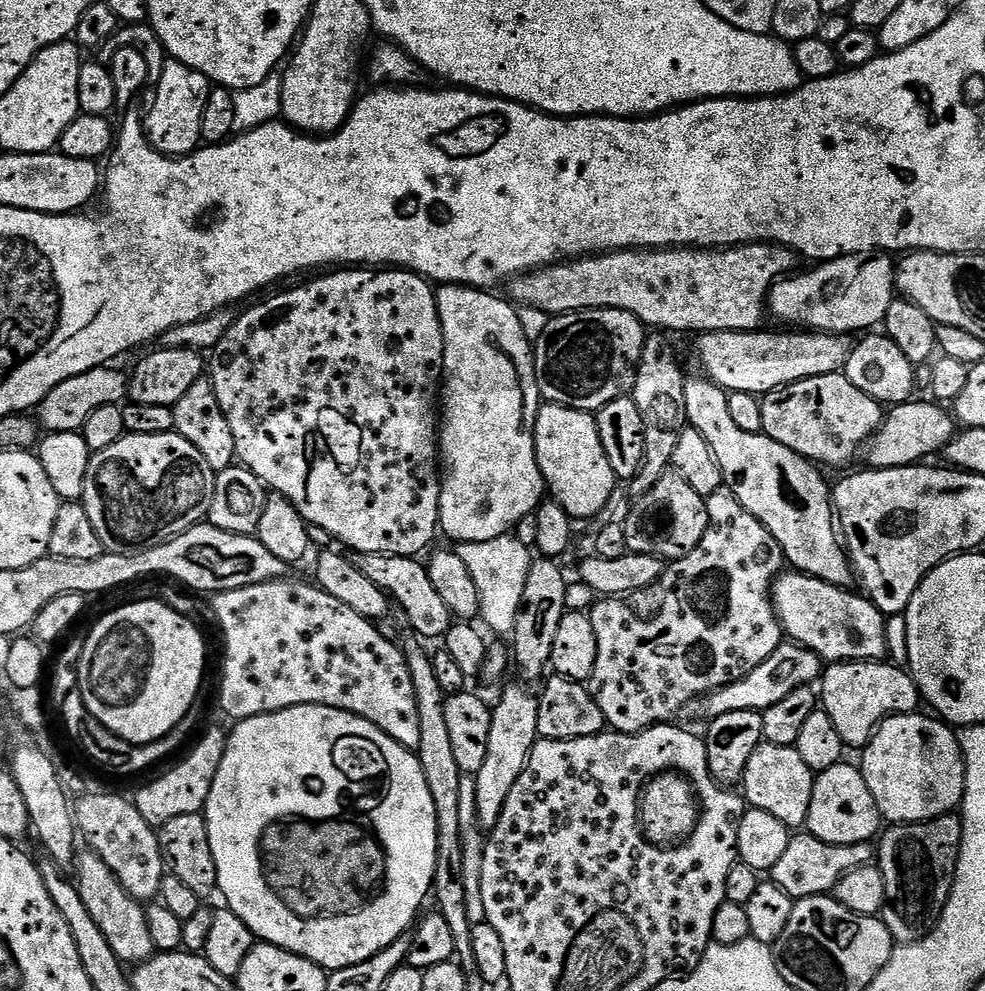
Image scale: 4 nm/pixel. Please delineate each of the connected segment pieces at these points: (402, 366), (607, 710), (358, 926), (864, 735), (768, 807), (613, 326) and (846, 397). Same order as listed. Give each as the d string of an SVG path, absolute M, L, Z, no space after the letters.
M336 270L333 276L324 276L321 280L312 280L301 288L292 288L289 292L280 292L277 296L269 298L265 304L256 304L249 312L240 312L235 324L226 330L222 342L218 342L216 348L210 352L210 379L214 390L218 394L218 406L222 406L222 414L226 414L226 422L230 422L230 434L234 434L234 450L237 461L243 467L249 468L258 479L262 481L265 489L271 490L277 496L285 498L296 507L298 514L309 525L320 526L326 533L332 536L333 541L345 544L353 548L353 553L361 552L384 552L387 556L411 556L419 557L420 551L438 536L440 526L440 482L442 479L441 469L438 467L438 397L442 392L442 381L444 379L444 335L442 334L442 322L440 311L436 305L436 293L433 285L407 270Z
M725 488L707 497L707 516L707 530L698 546L688 556L673 561L665 569L665 573L660 580L666 590L664 604L656 615L651 618L639 617L629 607L627 601L620 598L599 599L589 609L588 613L591 624L594 626L594 634L598 638L598 658L594 662L592 677L586 682L586 687L591 692L594 702L598 702L598 710L602 710L609 729L635 734L644 732L647 728L653 728L655 724L667 724L675 721L677 719L675 716L683 708L685 711L692 701L699 700L700 697L718 690L730 682L738 682L746 674L750 674L750 670L762 666L762 662L766 662L766 658L770 658L770 654L774 654L774 650L782 643L780 620L777 618L776 610L772 606L772 585L777 577L781 575L786 561L784 552L778 546L774 534L770 534L770 530L766 530L766 526L762 526L762 522L758 522L758 518L754 518L754 514L747 512L734 498L732 492Z
M303 704L281 712L255 716L239 721L233 728L236 729L227 733L228 745L222 754L222 766L218 766L218 774L214 774L214 786L210 786L210 798L205 802L202 813L208 823L210 850L214 850L214 866L218 870L220 883L218 892L221 897L224 895L223 903L238 914L246 926L250 926L257 941L298 954L319 968L335 970L374 958L374 954L390 946L417 923L421 915L420 907L433 891L432 879L438 850L436 811L434 798L430 798L430 786L426 786L426 774L422 774L415 751L394 742L394 738L361 716L317 704Z
M858 660L855 662L832 662L823 669L822 683L818 688L818 696L822 701L822 711L834 722L834 727L838 729L838 738L849 749L857 748L863 750L872 741L872 736L876 733L880 723L889 716L903 716L917 711L916 707L921 707L922 697L916 683L912 681L911 675L903 667L895 668L889 662L869 662Z
M762 742L754 754L750 754L750 762L746 762L742 795L751 807L774 814L774 818L778 818L778 822L785 824L789 830L800 830L808 823L810 798L815 785L810 766L802 762L802 754L798 754L795 746L787 748Z
M587 308L585 312L567 312L564 316L551 317L546 326L546 330L542 334L542 338L538 338L534 341L536 385L540 387L541 397L550 404L561 404L567 408L595 414L599 412L601 408L605 408L610 402L617 400L618 397L629 395L635 386L636 368L640 365L645 337L646 326L644 323L638 318L634 318L634 314L630 314L626 310L614 310L613 308Z
M841 373L822 374L818 378L806 378L802 382L794 382L785 388L767 393L761 399L763 435L769 436L775 444L790 446L799 456L817 465L844 464L852 455L859 453L875 434L886 415L885 409L870 394L862 394L854 382L850 382Z

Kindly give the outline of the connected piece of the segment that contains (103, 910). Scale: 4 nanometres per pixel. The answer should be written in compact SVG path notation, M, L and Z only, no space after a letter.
M84 850L76 857L74 865L74 883L82 894L82 902L86 902L86 910L90 910L90 918L102 930L106 942L110 942L110 950L121 962L128 966L139 966L146 960L152 959L156 952L154 941L150 938L150 926L146 926L145 905L128 895L128 891L114 878L110 866L98 858L91 850Z

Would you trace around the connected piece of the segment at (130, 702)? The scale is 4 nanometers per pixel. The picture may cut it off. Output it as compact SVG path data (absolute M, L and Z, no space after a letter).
M156 600L124 604L108 612L82 640L74 680L86 710L94 714L106 730L131 744L149 744L174 730L182 718L193 711L192 703L204 680L204 636L183 616Z

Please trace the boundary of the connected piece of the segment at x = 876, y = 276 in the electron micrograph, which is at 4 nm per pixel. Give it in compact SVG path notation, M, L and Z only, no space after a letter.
M883 250L840 256L837 260L817 263L813 272L801 276L789 274L773 283L768 294L767 311L781 320L781 325L810 332L864 334L883 325L886 310L897 299L896 264Z

